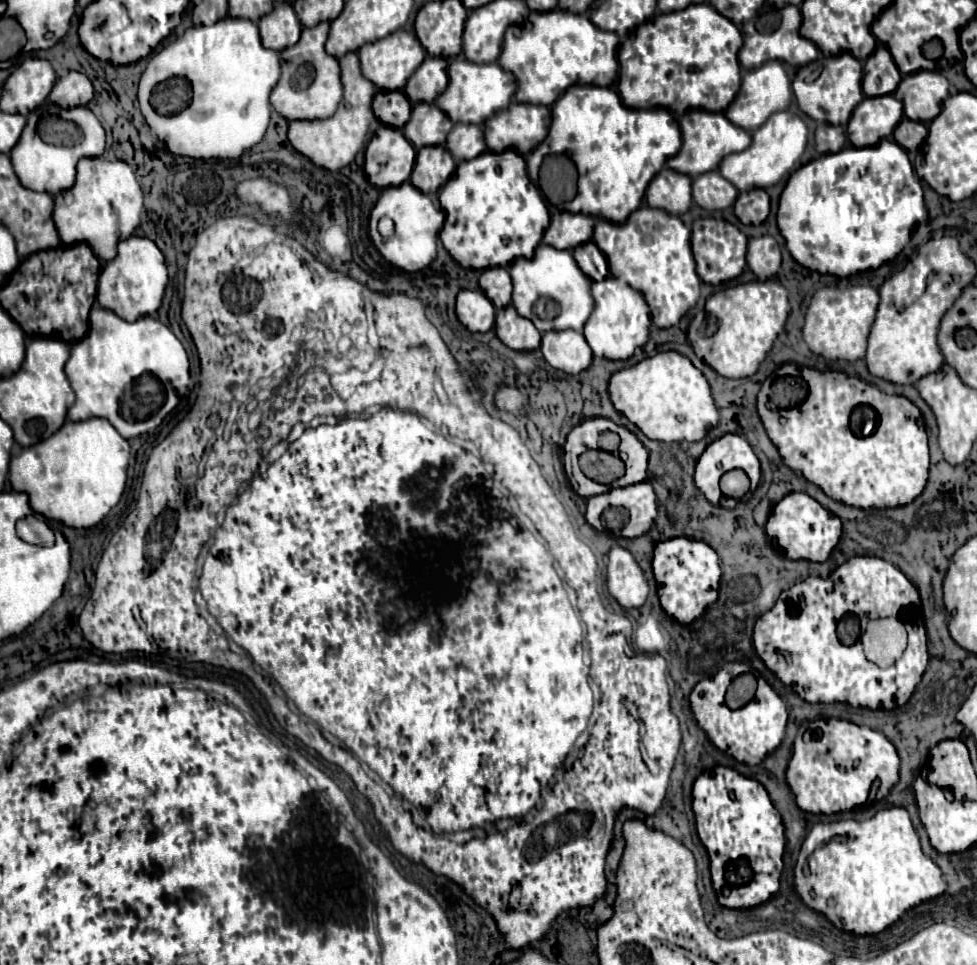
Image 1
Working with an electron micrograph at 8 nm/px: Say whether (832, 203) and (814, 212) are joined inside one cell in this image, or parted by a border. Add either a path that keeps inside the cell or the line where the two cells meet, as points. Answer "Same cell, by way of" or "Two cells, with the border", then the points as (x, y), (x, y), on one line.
Same cell, by way of (823, 210)

